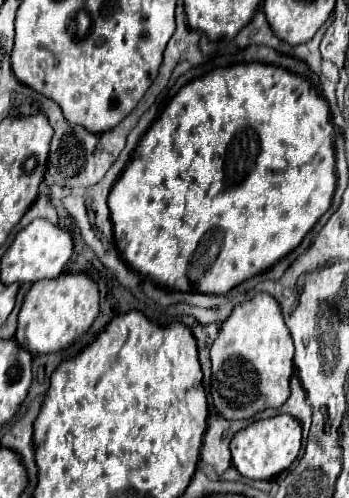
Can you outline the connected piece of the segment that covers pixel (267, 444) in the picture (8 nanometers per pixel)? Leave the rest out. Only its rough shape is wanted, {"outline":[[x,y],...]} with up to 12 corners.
{"outline":[[292,415],[254,421],[230,441],[242,477],[272,479],[300,453]]}

